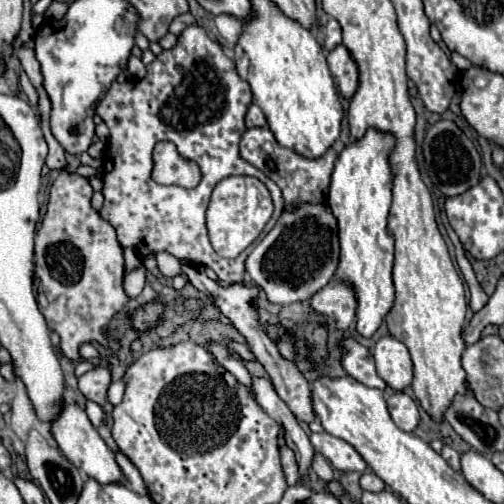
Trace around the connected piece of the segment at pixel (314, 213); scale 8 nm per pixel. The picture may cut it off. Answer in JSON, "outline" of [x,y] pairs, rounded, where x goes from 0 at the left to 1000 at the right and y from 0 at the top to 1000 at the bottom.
{"outline":[[[593,403],[577,419],[562,419],[550,435],[546,450],[522,470],[514,486],[498,498],[490,510],[490,542],[502,550],[502,558],[526,573],[534,597],[542,601],[585,601],[585,597],[609,597],[629,577],[637,577],[665,546],[665,534],[673,526],[673,454],[665,427],[657,423],[657,411],[649,403]]]}

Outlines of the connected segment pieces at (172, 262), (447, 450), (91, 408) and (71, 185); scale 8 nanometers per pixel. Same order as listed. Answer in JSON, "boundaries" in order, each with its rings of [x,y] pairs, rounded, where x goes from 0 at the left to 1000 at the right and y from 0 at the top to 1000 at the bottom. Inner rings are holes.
{"boundaries":[[[[315,502],[312,506],[312,526],[315,526],[315,538],[327,550],[347,550],[351,542],[359,542],[355,514],[351,510],[339,510],[339,502]]],[[[883,883],[879,887],[879,899],[875,899],[875,907],[903,931],[903,935],[911,935],[915,931],[915,923],[911,923],[911,915],[915,915],[915,903],[903,895],[903,891],[895,891],[891,883]]],[[[173,796],[173,823],[177,823],[177,831],[181,831],[181,839],[185,839],[185,847],[192,851],[196,843],[200,843],[200,831],[204,831],[204,815],[200,815],[200,808],[192,804],[192,800],[185,800],[185,796]]],[[[121,339],[101,367],[97,415],[81,438],[81,454],[69,466],[69,558],[77,565],[77,577],[85,577],[89,589],[97,593],[97,609],[85,613],[85,625],[93,633],[97,653],[117,661],[121,696],[137,712],[157,712],[161,681],[196,677],[200,685],[224,685],[224,677],[208,673],[204,649],[228,625],[236,625],[256,601],[244,577],[244,546],[248,546],[244,490],[236,486],[220,442],[208,438],[181,411],[181,387],[185,387],[185,375],[169,351],[153,343]]]]}

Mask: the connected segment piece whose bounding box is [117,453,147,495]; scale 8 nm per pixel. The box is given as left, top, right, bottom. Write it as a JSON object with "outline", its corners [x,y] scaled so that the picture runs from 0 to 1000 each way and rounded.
{"outline":[[[232,899],[232,919],[236,919],[240,931],[244,931],[244,942],[248,942],[248,954],[252,954],[256,970],[268,974],[268,978],[276,978],[276,982],[288,982],[288,978],[292,978],[292,966],[288,966],[284,950],[280,950],[272,927],[268,927],[244,899]]]}

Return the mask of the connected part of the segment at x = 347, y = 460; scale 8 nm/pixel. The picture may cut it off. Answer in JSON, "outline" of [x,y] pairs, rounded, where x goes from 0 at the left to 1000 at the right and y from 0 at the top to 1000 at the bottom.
{"outline":[[[617,859],[621,887],[673,935],[724,935],[724,915],[700,883],[653,859]]]}

